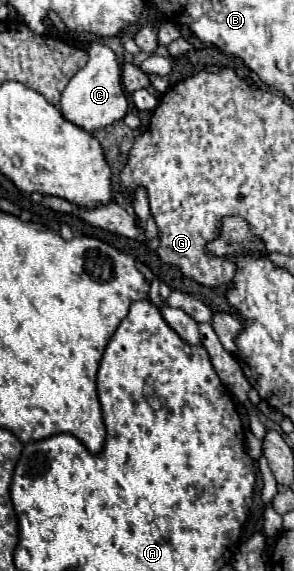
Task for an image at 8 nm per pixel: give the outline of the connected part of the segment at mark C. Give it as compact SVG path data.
M79 43L89 55L89 61L85 67L81 67L75 77L69 81L65 87L61 101L59 101L59 111L63 117L81 127L87 133L93 133L97 129L103 129L115 121L121 121L127 113L127 95L121 85L121 71L115 59L115 53L103 45L103 43Z

